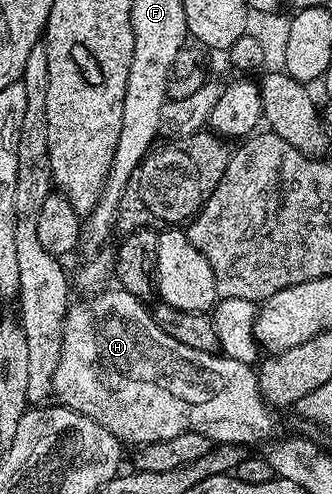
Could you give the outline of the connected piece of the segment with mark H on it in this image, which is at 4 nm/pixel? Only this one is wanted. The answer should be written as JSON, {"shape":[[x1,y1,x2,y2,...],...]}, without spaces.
{"shape":[[121,289,103,290,101,293,95,294,93,297,86,297,83,303,78,303,69,308,66,313,66,319,62,323,62,348,60,349,60,361,56,365,56,373,54,374,54,390,53,394,58,395,57,402,64,407,71,407,76,413,92,417,92,421,96,421,100,425,104,425,104,429,108,429,108,433,115,435,123,445,141,445,143,443,155,443,156,441,168,441,168,437,176,437,180,433,188,433,195,431,201,435,206,435,215,444,219,443,242,443,245,445,253,445,257,439,262,439,274,427,274,419,271,408,260,393,258,385,258,372,251,364,244,361,236,361,235,359,227,359,218,353,209,351,197,351,197,349,188,349,188,345,180,345,180,341,176,341,173,337,168,337,160,329,160,325,156,325,153,314,146,311,147,304,143,300,137,299,132,293]]}

